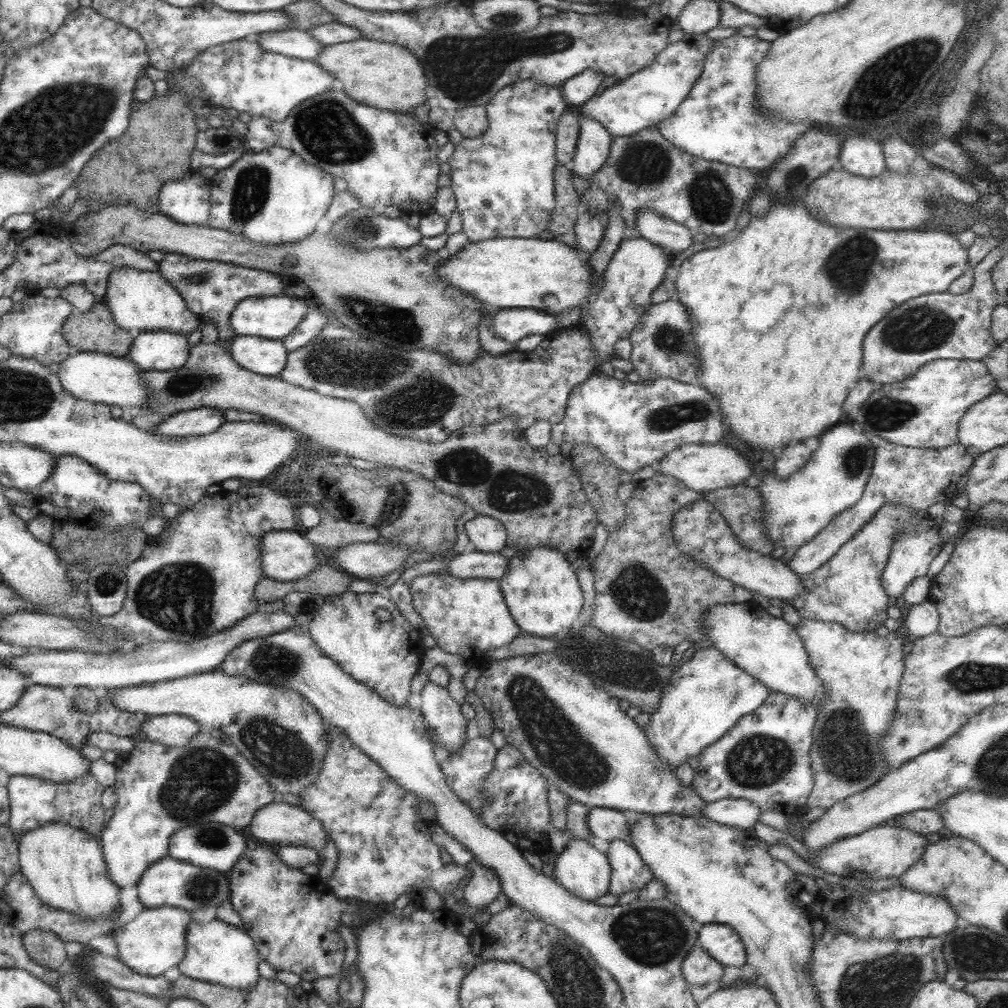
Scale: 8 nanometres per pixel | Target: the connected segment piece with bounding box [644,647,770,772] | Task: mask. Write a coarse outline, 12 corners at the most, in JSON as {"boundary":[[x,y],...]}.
{"boundary":[[720,650],[674,669],[644,734],[674,772],[769,688]]}

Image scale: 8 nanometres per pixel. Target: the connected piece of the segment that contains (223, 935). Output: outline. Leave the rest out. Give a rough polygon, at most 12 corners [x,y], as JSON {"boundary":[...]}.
{"boundary":[[190,921],[178,968],[248,991],[262,960],[250,934]]}

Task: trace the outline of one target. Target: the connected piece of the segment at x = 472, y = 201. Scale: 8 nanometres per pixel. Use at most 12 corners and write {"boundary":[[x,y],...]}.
{"boundary":[[560,87],[485,105],[447,160],[462,234],[537,238],[555,206]]}

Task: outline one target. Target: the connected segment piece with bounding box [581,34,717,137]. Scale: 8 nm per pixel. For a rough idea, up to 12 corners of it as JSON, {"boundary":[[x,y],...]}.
{"boundary":[[685,34],[581,116],[613,137],[671,118],[716,42]]}

